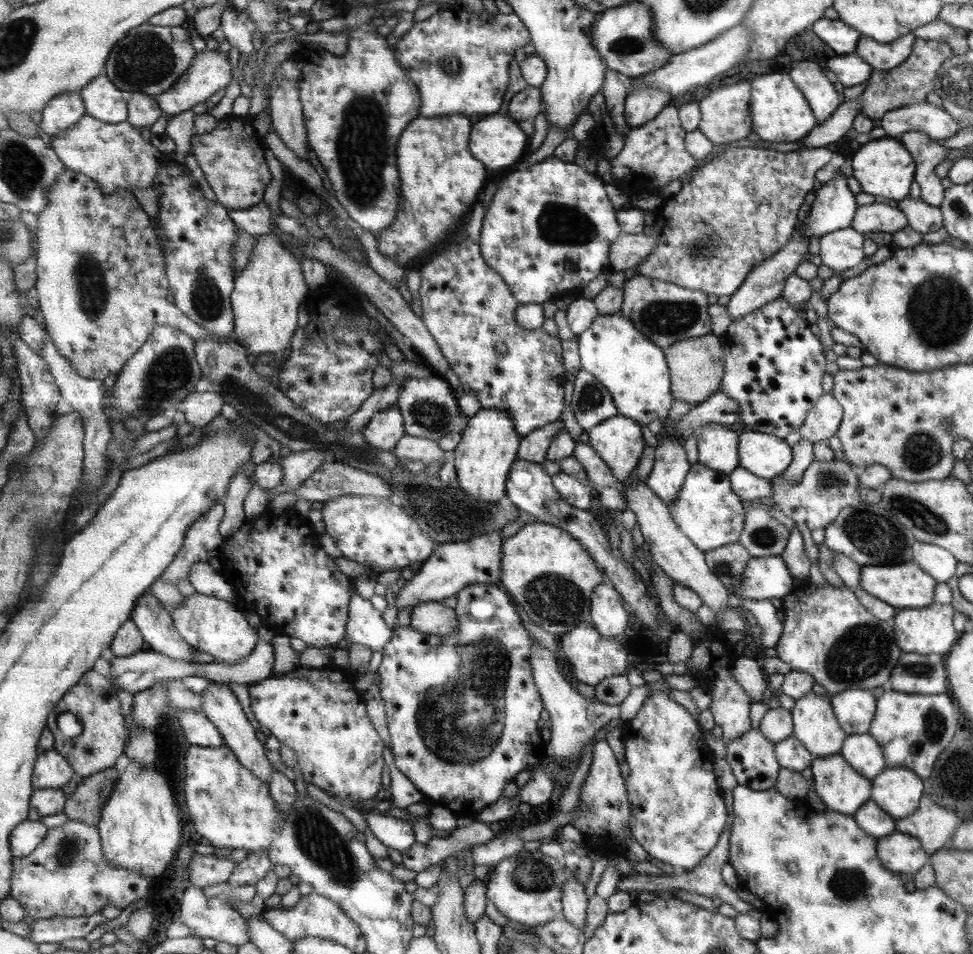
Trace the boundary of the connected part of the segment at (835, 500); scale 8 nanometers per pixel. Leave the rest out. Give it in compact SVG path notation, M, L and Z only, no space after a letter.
M839 459L819 462L813 460L801 472L799 482L787 482L780 475L769 479L772 502L779 510L793 520L795 528L804 524L810 531L832 525L841 509L859 503L857 478L849 468L849 462Z

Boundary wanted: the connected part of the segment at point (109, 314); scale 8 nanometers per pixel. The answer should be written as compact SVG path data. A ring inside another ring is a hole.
M67 169L59 176L56 184L49 191L49 200L51 201L49 201L47 209L43 209L43 211L37 215L38 282L36 284L36 292L38 293L38 302L43 315L43 322L45 323L45 327L47 327L51 341L59 347L59 351L61 351L65 357L69 357L69 361L73 363L75 371L79 371L81 376L86 379L105 380L109 374L119 375L119 372L127 365L129 358L137 353L137 350L140 350L140 346L151 336L153 327L159 325L177 327L177 329L196 340L199 340L199 338L209 338L209 340L216 340L218 342L235 341L233 331L219 338L217 334L209 333L209 331L203 329L203 327L199 327L197 323L192 322L187 315L184 315L175 304L169 304L169 302L165 300L165 298L167 298L167 290L171 290L171 288L167 288L168 275L165 274L165 260L163 260L163 256L159 254L159 242L157 242L155 232L151 230L149 217L143 209L141 209L133 193L127 190L119 190L113 194L105 194L100 184L93 178L85 174L80 174L80 172Z

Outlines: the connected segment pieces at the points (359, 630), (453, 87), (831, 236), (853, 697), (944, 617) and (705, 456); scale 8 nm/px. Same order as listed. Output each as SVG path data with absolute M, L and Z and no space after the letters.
M352 592L352 598L349 598L349 620L344 636L347 644L363 644L372 652L380 651L389 641L389 637L393 636L393 630L385 624L381 614L371 607L368 600Z
M448 7L443 8L443 10L438 10L436 13L429 16L427 19L414 22L413 28L409 28L405 34L400 36L399 41L393 46L397 48L394 50L394 55L396 56L398 64L405 74L409 76L410 80L417 87L417 91L420 94L420 114L421 118L436 118L437 116L448 116L449 114L461 114L462 116L469 116L469 114L494 114L498 113L499 106L501 106L501 100L503 100L503 94L507 90L507 64L511 62L513 58L513 52L517 48L522 48L531 42L530 35L528 34L528 29L524 26L524 23L517 18L515 13L501 14L496 13L491 15L485 10L481 11L480 14L474 14L473 12L468 12L467 10L459 7Z
M851 227L823 235L818 240L821 262L835 273L852 269L864 259L863 239L864 235Z
M849 689L829 696L833 714L845 734L865 734L876 712L875 698L861 689Z
M937 603L920 609L898 609L891 618L897 646L901 646L901 650L905 653L945 654L949 652L949 648L957 638L952 622L954 611L950 604Z
M718 424L701 425L689 432L695 436L696 462L729 476L740 466L737 458L737 434Z

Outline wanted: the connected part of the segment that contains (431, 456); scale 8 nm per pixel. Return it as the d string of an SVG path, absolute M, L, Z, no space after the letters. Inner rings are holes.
M404 435L397 441L392 453L401 461L411 460L422 462L424 465L443 464L445 451L441 450L435 441Z

